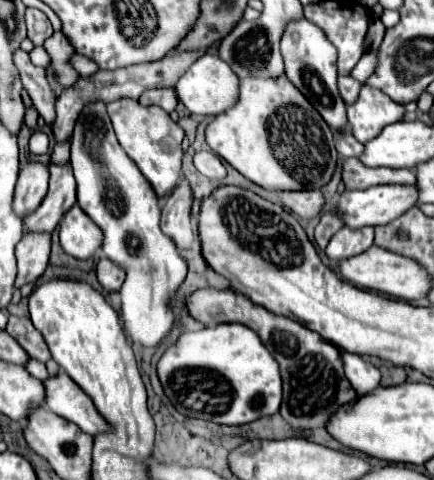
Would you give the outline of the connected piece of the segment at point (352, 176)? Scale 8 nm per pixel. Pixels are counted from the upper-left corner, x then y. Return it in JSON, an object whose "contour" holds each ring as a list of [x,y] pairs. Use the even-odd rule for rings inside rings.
{"contour":[[[357,157],[343,161],[343,183],[345,189],[367,189],[371,185],[383,183],[415,183],[417,177],[411,169],[387,169],[387,167],[367,167]]]}

